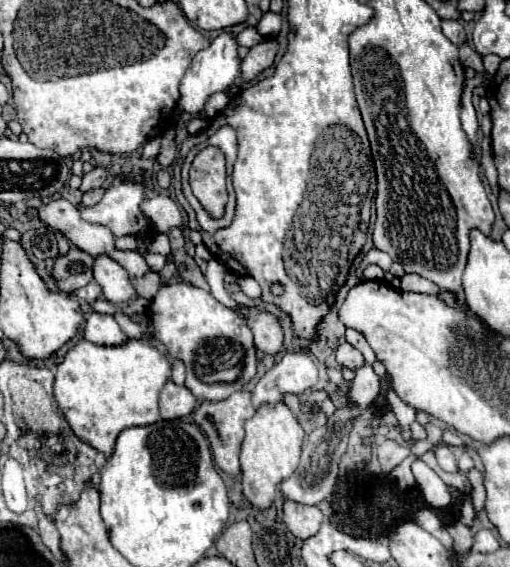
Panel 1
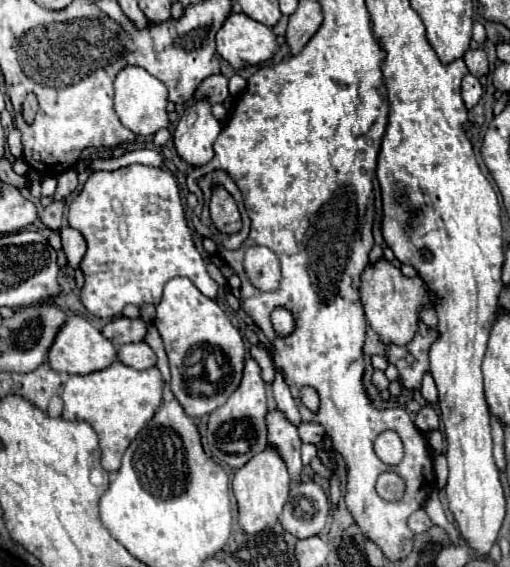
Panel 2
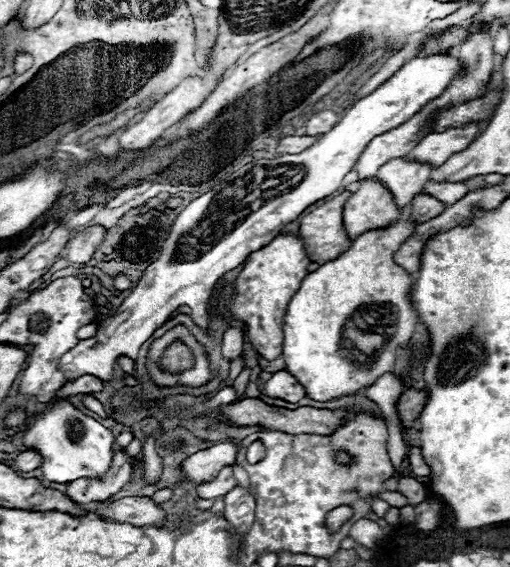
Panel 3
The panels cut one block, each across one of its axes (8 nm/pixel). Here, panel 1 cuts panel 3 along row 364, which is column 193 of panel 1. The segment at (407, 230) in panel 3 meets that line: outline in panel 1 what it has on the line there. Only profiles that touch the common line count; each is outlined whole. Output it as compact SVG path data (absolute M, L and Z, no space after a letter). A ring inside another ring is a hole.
M162 286L148 308L154 322L154 336L166 350L184 362L186 388L198 400L224 400L242 390L256 376L256 348L250 328L210 292L190 286Z

